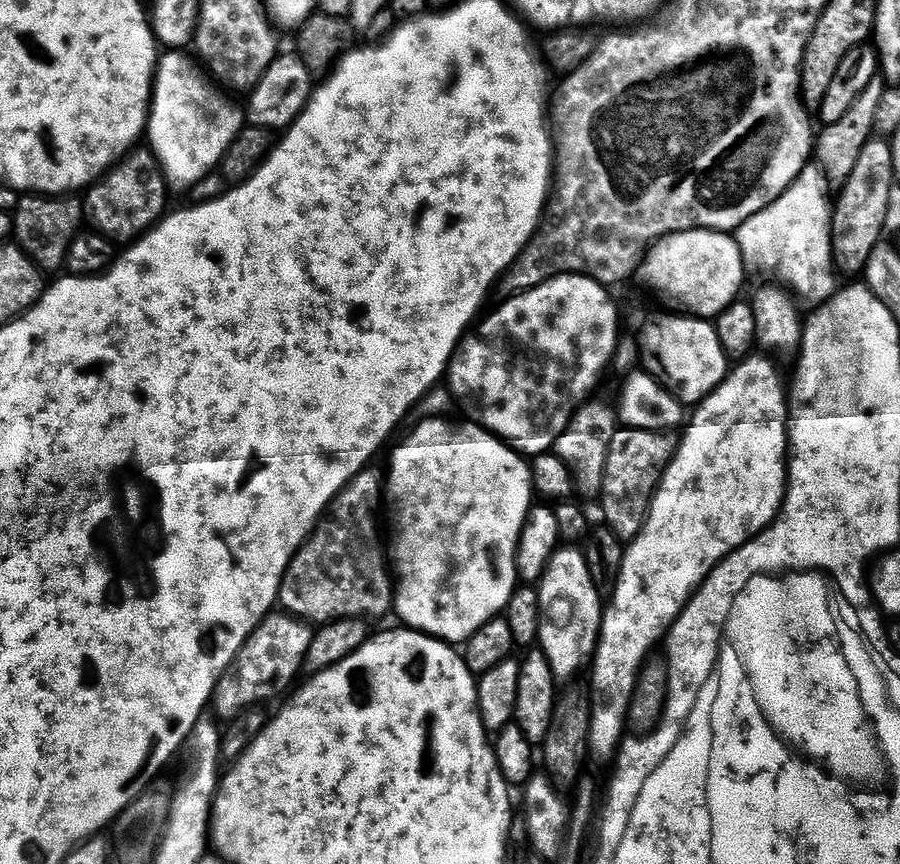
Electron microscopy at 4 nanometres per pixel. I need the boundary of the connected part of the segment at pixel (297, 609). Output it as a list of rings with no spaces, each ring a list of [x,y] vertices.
[[[369,466],[358,473],[336,497],[326,519],[297,552],[280,584],[278,604],[287,615],[312,626],[325,626],[340,620],[364,620],[368,616],[384,616],[393,611],[394,576],[390,571],[386,540],[384,544],[384,536],[380,533],[380,496],[382,500],[385,492],[385,473],[379,472],[376,466]]]

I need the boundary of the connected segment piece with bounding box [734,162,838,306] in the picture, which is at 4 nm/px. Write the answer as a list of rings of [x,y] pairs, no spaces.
[[[809,162],[800,176],[770,206],[754,214],[737,228],[734,239],[749,269],[773,272],[784,284],[789,284],[812,306],[819,306],[835,297],[838,267],[832,247],[833,205],[828,204],[829,177],[819,163]]]

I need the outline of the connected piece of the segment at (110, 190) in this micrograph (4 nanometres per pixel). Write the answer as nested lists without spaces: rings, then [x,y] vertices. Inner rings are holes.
[[[133,151],[119,161],[99,182],[86,192],[86,216],[101,232],[101,237],[132,242],[149,231],[165,215],[169,185],[156,153]],[[88,195],[88,196],[87,196]],[[104,235],[104,236],[103,236]]]

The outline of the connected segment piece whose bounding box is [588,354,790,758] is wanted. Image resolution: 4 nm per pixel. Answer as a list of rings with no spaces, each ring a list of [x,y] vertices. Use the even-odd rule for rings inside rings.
[[[759,354],[753,355],[751,358],[737,363],[729,371],[727,378],[721,382],[720,387],[715,392],[711,392],[705,400],[700,401],[698,407],[693,412],[696,413],[693,416],[691,413],[690,423],[687,425],[687,428],[689,427],[688,433],[685,434],[684,441],[681,444],[679,441],[672,457],[672,462],[669,464],[668,469],[664,471],[663,478],[660,479],[660,487],[656,489],[656,497],[651,501],[652,508],[648,512],[648,520],[644,524],[644,530],[635,540],[627,545],[616,589],[610,594],[612,605],[607,605],[604,608],[604,619],[600,621],[600,642],[596,645],[596,655],[594,657],[596,673],[592,676],[592,688],[590,687],[594,703],[592,706],[590,738],[588,739],[591,751],[595,755],[596,752],[600,756],[609,756],[609,758],[617,755],[618,749],[626,736],[624,724],[626,728],[626,725],[629,723],[628,711],[630,710],[632,695],[636,689],[636,678],[642,665],[649,659],[650,653],[648,651],[660,639],[660,643],[665,639],[666,633],[675,624],[688,601],[696,595],[697,588],[711,576],[712,569],[716,565],[721,564],[731,552],[738,551],[741,546],[760,535],[765,528],[769,528],[773,520],[780,515],[780,510],[784,503],[788,486],[788,465],[790,463],[790,396],[786,391],[786,380],[784,384],[779,370],[770,361],[763,360]]]

